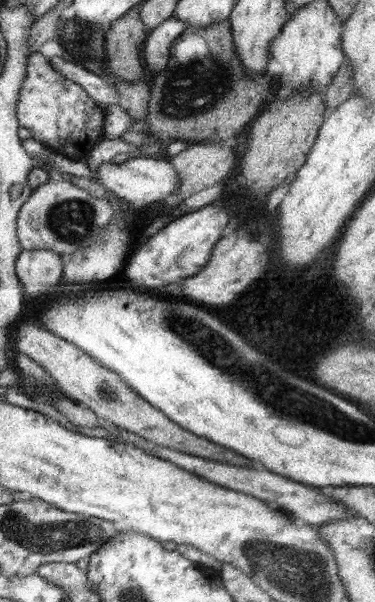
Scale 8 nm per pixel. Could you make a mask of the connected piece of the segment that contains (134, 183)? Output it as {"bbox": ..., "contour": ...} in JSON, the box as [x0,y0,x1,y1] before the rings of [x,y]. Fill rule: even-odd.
{"bbox":[90,157,181,205],"contour":[[[130,157],[126,162],[112,164],[103,162],[95,170],[91,170],[90,178],[98,181],[106,190],[119,199],[127,200],[133,204],[147,205],[159,200],[164,200],[173,194],[181,183],[181,178],[176,174],[169,158],[136,158]]]}

